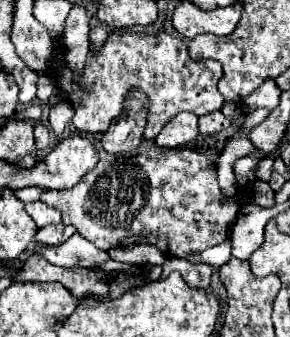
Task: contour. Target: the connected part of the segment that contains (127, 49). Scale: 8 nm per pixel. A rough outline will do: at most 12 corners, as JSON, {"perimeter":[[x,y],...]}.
{"perimeter":[[114,29],[82,73],[60,45],[44,73],[104,133],[128,89],[150,99],[146,139],[182,111],[224,105],[214,59],[168,33]]}

